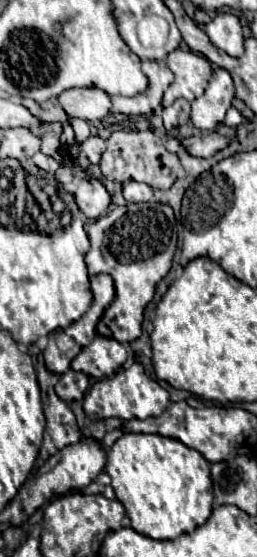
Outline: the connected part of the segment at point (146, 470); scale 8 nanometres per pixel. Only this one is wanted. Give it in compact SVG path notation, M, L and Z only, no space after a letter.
M124 434L108 450L106 472L112 478L116 498L124 502L132 528L144 536L172 540L182 533L194 532L212 514L210 464L200 452L184 446L180 440L156 434Z

